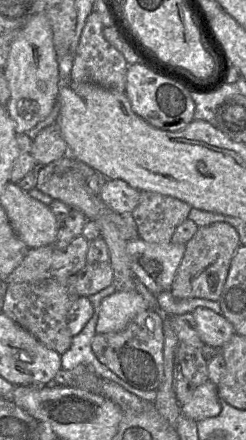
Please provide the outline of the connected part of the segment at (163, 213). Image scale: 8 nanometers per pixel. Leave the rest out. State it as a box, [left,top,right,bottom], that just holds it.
[132,191,191,244]

